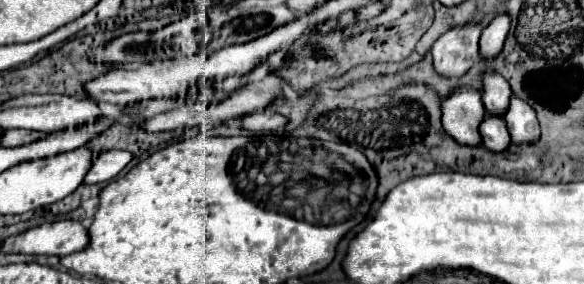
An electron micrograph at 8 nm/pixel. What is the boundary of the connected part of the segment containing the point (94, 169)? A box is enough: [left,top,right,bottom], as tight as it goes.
[83,151,133,185]

